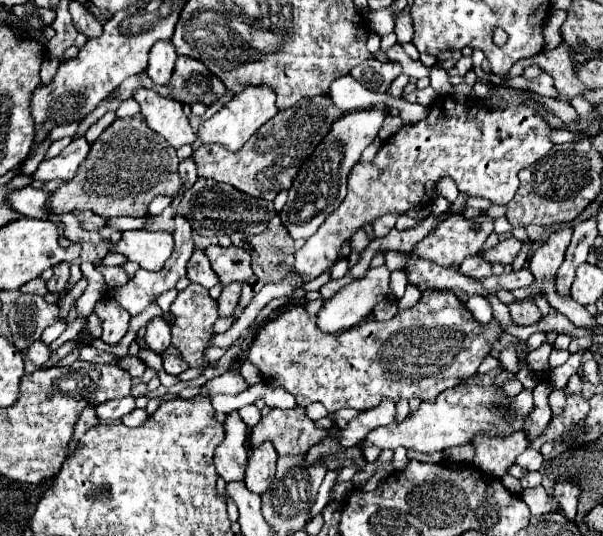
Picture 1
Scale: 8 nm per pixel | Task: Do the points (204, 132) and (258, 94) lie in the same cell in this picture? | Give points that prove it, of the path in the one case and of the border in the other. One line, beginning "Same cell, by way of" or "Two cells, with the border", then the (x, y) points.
Same cell, by way of (227, 121), (252, 101)

